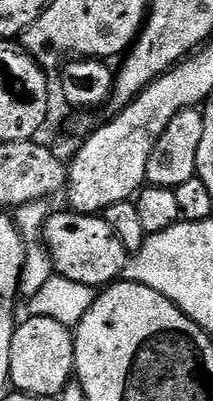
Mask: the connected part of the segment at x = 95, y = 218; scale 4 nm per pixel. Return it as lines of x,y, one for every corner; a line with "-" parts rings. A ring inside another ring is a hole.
50,212
44,226
44,240
50,259
53,261
55,273
67,279
91,285
108,287
124,274
127,254
123,243
107,227
104,216
87,213

